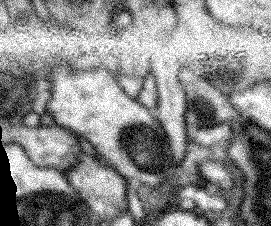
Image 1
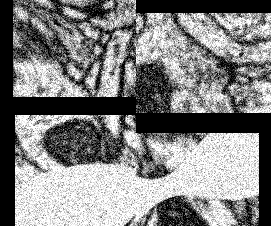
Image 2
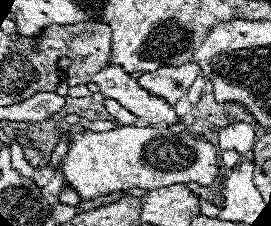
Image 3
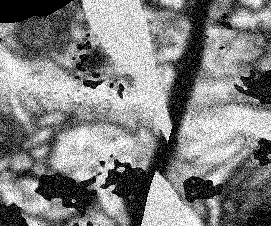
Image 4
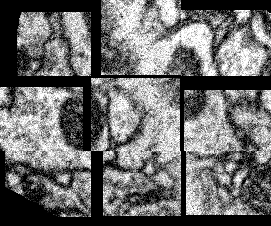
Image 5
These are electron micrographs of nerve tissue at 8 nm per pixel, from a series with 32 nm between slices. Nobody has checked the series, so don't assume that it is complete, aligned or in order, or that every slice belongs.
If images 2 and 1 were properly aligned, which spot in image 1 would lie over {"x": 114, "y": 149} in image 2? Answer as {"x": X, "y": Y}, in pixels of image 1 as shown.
{"x": 178, "y": 149}

